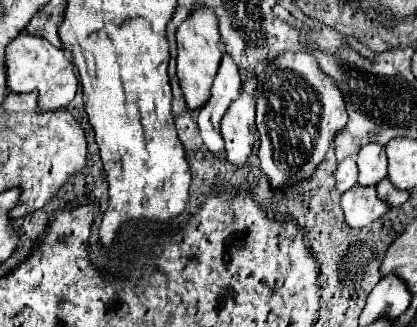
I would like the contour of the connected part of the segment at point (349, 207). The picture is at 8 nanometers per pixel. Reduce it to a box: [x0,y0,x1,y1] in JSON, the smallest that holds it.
[341,186,389,228]

